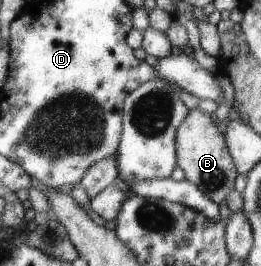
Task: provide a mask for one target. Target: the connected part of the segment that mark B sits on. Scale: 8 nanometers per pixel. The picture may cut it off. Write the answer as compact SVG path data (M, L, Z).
M193 109L187 119L177 128L175 153L177 166L185 174L185 178L193 182L219 206L234 191L234 178L238 176L237 165L226 148L222 132L216 128L212 118L204 114L204 110Z

